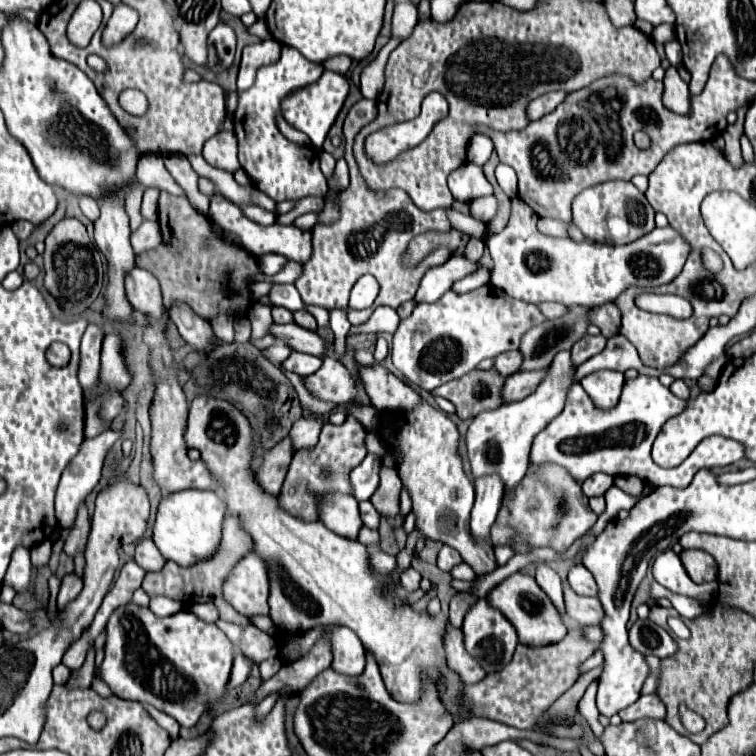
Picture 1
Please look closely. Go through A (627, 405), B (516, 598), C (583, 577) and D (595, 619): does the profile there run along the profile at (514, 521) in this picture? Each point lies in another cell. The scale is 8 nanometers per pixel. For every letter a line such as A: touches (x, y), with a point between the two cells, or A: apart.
A: touches (560, 467)
B: apart
C: apart
D: apart

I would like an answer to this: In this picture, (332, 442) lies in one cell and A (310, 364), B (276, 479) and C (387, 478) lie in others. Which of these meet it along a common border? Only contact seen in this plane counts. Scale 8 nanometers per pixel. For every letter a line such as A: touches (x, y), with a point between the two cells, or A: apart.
A: apart
B: touches (286, 472)
C: apart

